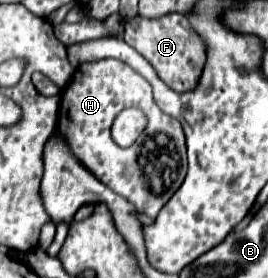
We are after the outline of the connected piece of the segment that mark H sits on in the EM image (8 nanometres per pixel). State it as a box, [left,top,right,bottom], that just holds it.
[57,59,187,217]

